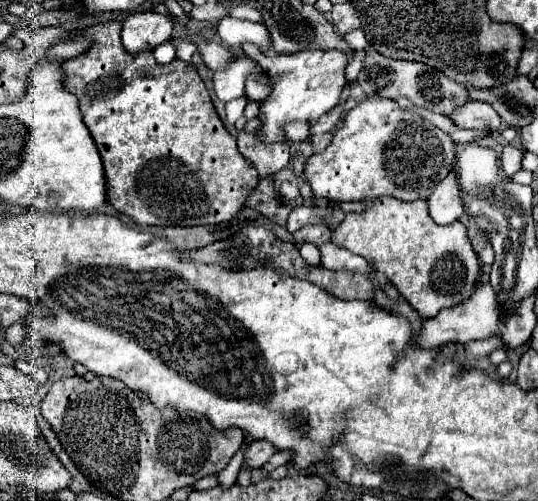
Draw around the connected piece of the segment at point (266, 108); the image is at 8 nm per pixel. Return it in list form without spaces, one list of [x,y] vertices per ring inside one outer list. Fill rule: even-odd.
[[[301,51],[293,55],[277,55],[265,61],[265,71],[273,81],[273,91],[263,101],[259,119],[263,125],[257,129],[265,143],[269,141],[285,141],[283,125],[289,121],[307,121],[319,119],[323,113],[329,113],[337,103],[343,87],[347,85],[345,79],[345,65],[347,57],[341,51]]]

